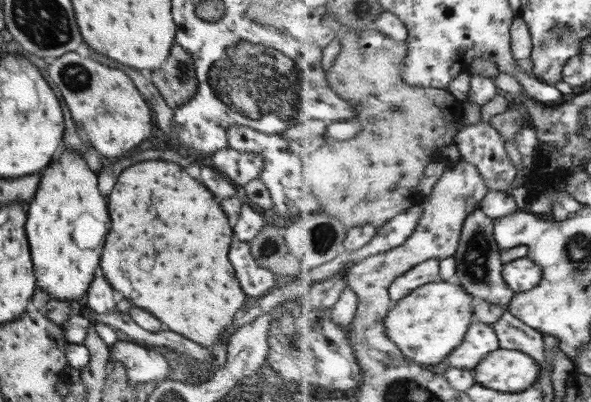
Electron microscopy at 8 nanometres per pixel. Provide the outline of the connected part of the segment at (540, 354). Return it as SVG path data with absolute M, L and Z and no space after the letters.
M508 311L492 325L500 338L500 348L520 350L536 358L541 366L540 378L543 378L549 370L544 334Z

